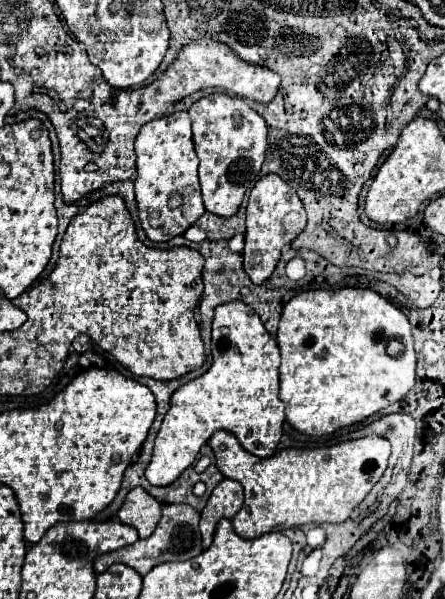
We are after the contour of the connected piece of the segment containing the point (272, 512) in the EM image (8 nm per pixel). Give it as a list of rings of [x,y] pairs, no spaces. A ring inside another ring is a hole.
[[[216,431],[208,443],[222,475],[244,487],[244,505],[232,519],[234,531],[242,539],[256,539],[264,533],[284,531],[306,523],[346,521],[352,509],[382,477],[390,457],[390,443],[380,435],[368,435],[330,447],[282,449],[270,459],[260,459],[244,451],[228,431]]]

